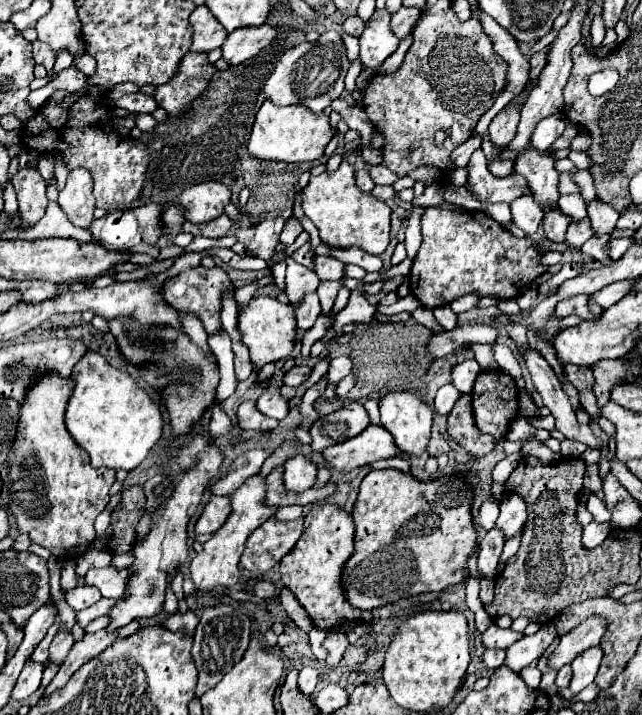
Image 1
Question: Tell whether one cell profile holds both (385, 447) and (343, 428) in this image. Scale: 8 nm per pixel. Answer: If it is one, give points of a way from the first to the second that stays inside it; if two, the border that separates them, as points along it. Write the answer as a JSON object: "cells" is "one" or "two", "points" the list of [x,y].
{"cells":"two","points":[[322,453],[329,446],[346,442],[357,436],[357,434],[361,434],[371,424]]}

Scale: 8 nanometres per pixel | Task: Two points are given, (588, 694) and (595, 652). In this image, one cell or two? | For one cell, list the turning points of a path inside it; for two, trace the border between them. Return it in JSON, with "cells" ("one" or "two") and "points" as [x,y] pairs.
{"cells":"two","points":[[574,695],[578,695],[584,688],[586,688],[588,685],[594,682]]}

